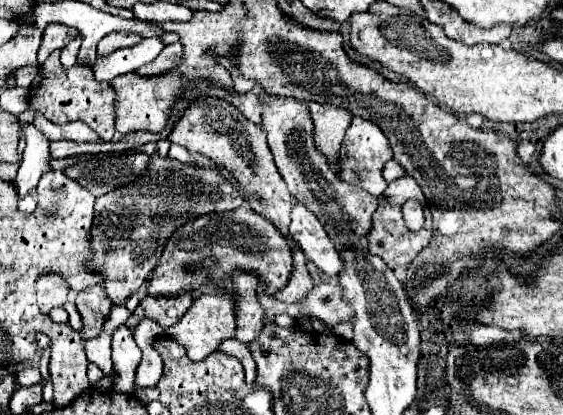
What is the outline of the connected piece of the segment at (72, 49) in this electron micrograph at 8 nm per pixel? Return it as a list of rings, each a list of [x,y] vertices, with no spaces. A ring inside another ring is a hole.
[[[78,33],[78,37],[68,43],[64,49],[62,49],[62,55],[60,55],[60,61],[64,67],[72,67],[76,63],[76,55],[78,55],[78,49],[80,49],[80,43],[82,43],[82,35]]]

